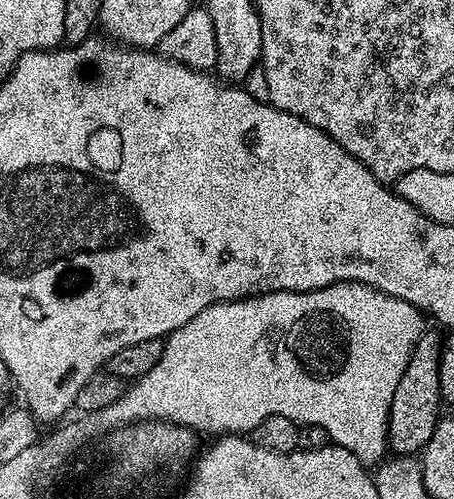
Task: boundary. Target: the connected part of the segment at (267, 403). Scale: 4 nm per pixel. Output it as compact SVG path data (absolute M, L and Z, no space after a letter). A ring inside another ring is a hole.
M341 281L323 289L313 289L307 293L279 291L278 293L259 293L256 297L243 297L241 301L218 301L214 305L204 307L196 319L188 319L184 327L172 331L162 342L160 363L148 371L148 375L138 378L129 384L116 403L108 403L108 407L100 407L95 414L96 421L102 429L117 431L136 421L171 421L173 425L182 425L193 429L195 434L214 433L213 435L246 435L268 415L284 415L284 419L297 421L299 426L315 424L324 427L331 442L356 455L363 465L374 467L388 453L388 423L390 422L390 397L396 395L396 386L400 384L400 375L404 375L404 367L408 367L408 359L412 359L412 351L424 332L424 314L412 303L404 303L404 299L396 299L384 291L374 289L371 285L355 281Z

